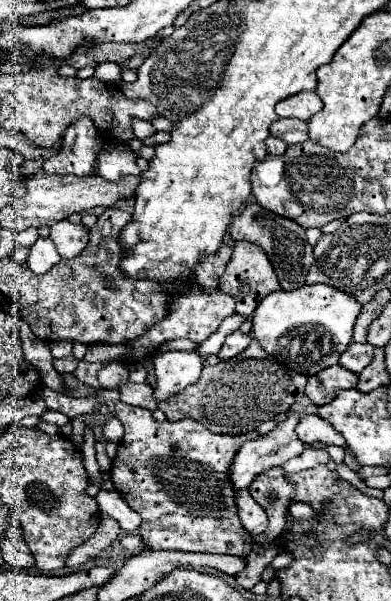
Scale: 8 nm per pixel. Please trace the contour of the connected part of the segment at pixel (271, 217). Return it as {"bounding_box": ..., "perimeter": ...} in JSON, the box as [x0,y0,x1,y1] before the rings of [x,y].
{"bounding_box":[231,203,313,291],"perimeter":[[[257,203],[247,205],[241,213],[237,213],[231,221],[231,237],[235,241],[251,241],[265,249],[271,263],[275,265],[279,283],[285,291],[297,289],[305,285],[305,275],[313,263],[313,247],[309,245],[305,237],[305,229],[301,225],[295,225],[295,221],[289,221],[287,217],[279,217],[267,209],[263,209]]]}

